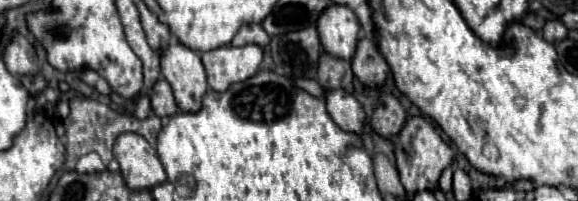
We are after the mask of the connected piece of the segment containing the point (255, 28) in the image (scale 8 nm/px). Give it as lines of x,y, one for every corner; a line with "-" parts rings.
247,24
247,26
241,26
241,30
235,34
233,42
235,46
245,46
245,44
257,44
257,46
267,46
269,44
269,34
259,26
259,24

